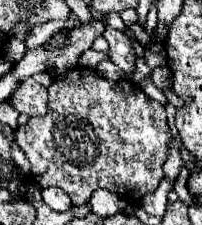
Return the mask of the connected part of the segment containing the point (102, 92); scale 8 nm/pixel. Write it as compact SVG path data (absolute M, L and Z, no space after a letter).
M72 68L64 74L64 80L54 80L50 84L48 112L40 118L30 118L20 126L16 130L16 140L32 164L32 178L42 188L58 186L74 204L86 202L98 188L106 188L120 196L132 196L136 192L136 202L140 202L146 194L154 192L164 178L162 164L168 158L170 128L166 124L164 106L150 100L140 86L126 78L108 82L90 68Z

